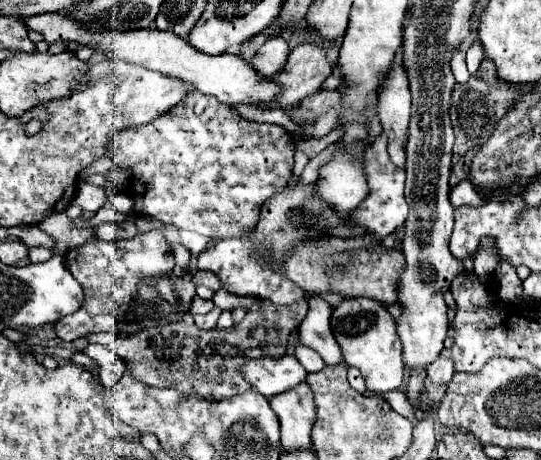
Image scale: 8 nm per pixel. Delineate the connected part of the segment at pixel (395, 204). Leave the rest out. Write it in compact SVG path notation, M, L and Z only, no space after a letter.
M381 134L373 142L373 146L367 148L367 180L371 186L371 194L365 198L363 204L359 204L359 210L355 210L355 224L365 226L375 238L383 240L387 234L391 234L397 226L405 224L407 220L407 202L405 202L405 170L399 170L389 154L387 154L387 136Z

